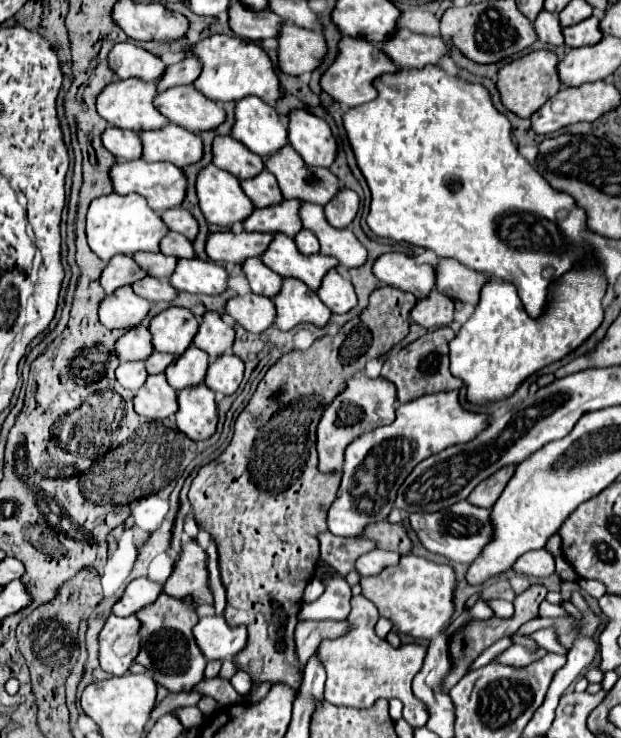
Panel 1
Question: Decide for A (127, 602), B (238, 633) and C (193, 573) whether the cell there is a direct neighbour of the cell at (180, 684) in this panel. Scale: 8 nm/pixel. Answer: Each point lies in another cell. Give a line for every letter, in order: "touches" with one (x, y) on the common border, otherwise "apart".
A: touches (150, 603)
B: touches (197, 642)
C: touches (179, 599)

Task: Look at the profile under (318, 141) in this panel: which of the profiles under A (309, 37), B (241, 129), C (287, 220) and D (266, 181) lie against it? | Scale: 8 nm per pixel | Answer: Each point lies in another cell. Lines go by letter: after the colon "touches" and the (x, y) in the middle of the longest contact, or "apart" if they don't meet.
A: apart
B: touches (287, 133)
C: apart
D: apart

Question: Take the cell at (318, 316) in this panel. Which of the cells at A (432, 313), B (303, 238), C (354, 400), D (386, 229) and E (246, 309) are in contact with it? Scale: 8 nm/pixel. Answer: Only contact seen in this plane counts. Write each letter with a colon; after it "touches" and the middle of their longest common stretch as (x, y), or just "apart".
A: apart
B: apart
C: apart
D: apart
E: touches (276, 312)

